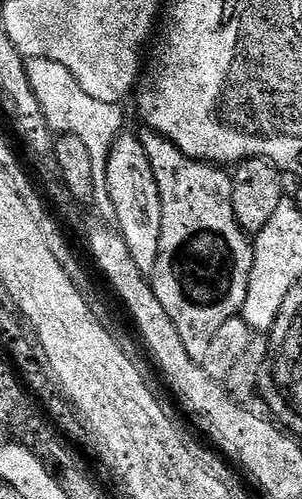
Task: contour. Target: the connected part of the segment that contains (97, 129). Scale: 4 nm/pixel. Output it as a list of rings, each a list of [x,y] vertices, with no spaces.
[[[27,59],[27,72],[33,91],[41,101],[41,109],[45,113],[45,121],[52,132],[59,135],[81,137],[81,142],[89,148],[89,153],[96,161],[105,161],[111,152],[115,139],[124,130],[123,107],[109,101],[96,101],[89,97],[81,85],[77,85],[77,77],[65,69],[65,65],[57,65],[57,61],[48,59]]]

